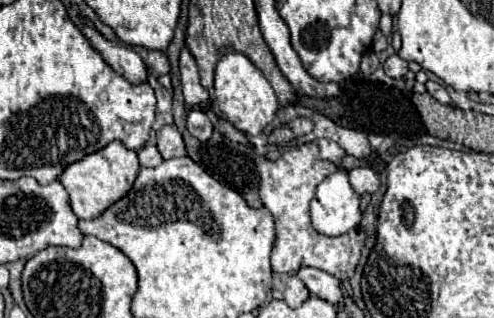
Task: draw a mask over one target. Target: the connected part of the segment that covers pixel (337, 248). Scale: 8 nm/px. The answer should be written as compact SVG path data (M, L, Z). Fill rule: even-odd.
M307 147L289 149L275 161L267 159L265 155L257 155L255 167L259 173L259 197L263 207L269 209L275 219L277 239L271 253L273 273L297 273L301 267L315 267L331 273L339 281L349 281L359 263L361 249L365 247L365 229L359 225L339 237L327 237L317 233L309 221L309 201L313 199L315 187L339 167L331 161L313 157Z

